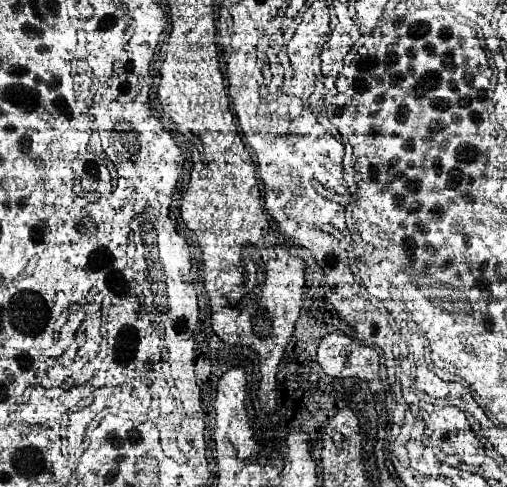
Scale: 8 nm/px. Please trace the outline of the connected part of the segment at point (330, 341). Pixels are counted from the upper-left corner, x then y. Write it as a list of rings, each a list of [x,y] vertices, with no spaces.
[[[333,331],[321,339],[317,363],[329,377],[379,379],[379,355],[375,347],[361,345],[343,331]]]

